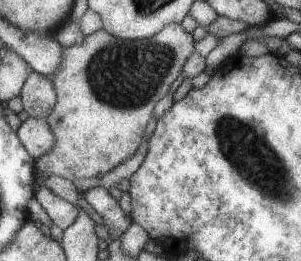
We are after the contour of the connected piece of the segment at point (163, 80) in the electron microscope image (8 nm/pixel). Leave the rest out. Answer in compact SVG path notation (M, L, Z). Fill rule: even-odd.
M171 23L161 29L157 34L154 34L153 37L136 41L126 41L117 38L115 35L110 35L105 29L101 28L93 34L84 36L83 41L79 42L79 44L63 47L62 61L60 62L59 69L55 69L54 73L51 74L57 100L51 114L45 119L57 138L57 144L55 144L54 148L51 149L49 153L42 154L42 156L38 158L38 171L45 174L46 177L59 175L74 182L77 178L97 177L97 174L105 175L122 162L125 162L125 160L131 158L131 156L135 154L135 150L141 146L143 132L145 132L145 126L147 126L147 122L149 122L149 118L151 118L151 114L153 114L153 108L156 108L155 104L158 104L158 102L168 94L171 84L177 80L179 74L183 73L182 69L185 68L185 64L189 60L191 53L194 52L194 45L195 41L193 40L192 33L185 31L181 23Z

